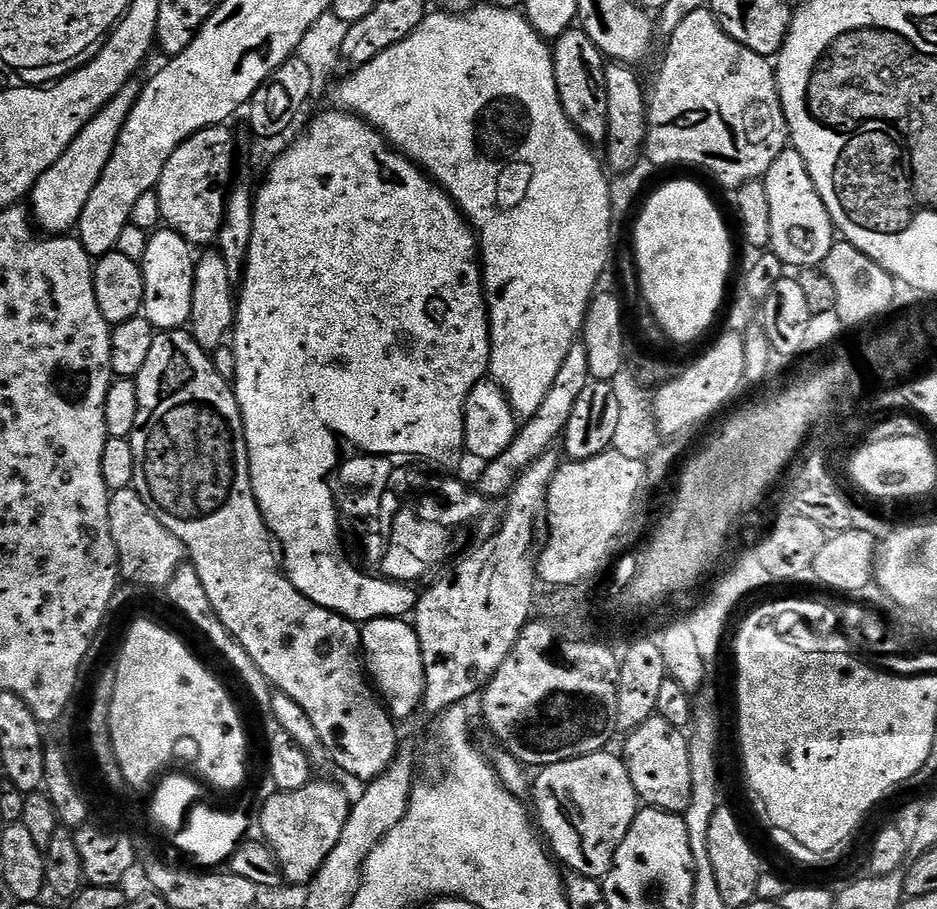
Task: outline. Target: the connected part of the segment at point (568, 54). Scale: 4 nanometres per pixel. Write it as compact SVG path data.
M579 26L568 28L561 36L557 36L551 49L554 78L558 86L558 98L562 102L562 110L566 110L570 122L580 131L580 135L588 141L589 145L603 145L608 138L604 53Z

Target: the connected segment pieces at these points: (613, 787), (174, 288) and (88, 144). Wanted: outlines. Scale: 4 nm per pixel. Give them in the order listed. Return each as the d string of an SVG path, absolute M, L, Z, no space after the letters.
M608 750L595 752L541 767L540 777L534 780L534 816L539 831L555 859L565 869L572 868L568 870L577 876L607 876L614 854L626 838L638 811L638 797L628 767L619 755L611 756L610 753Z
M157 230L148 237L146 258L142 262L144 270L144 319L152 323L156 330L180 330L191 321L192 299L194 298L194 274L196 273L196 260L194 259L193 245L183 240L177 232L171 230Z
M133 82L127 84L117 96L76 135L74 142L60 156L58 162L32 187L30 193L30 212L35 223L48 234L68 234L80 223L80 215L90 202L90 193L98 186L98 178L102 178L102 170L106 170L106 162L110 162L110 154L114 154L114 146L122 134L122 126L126 126L126 118L140 96L141 85Z

